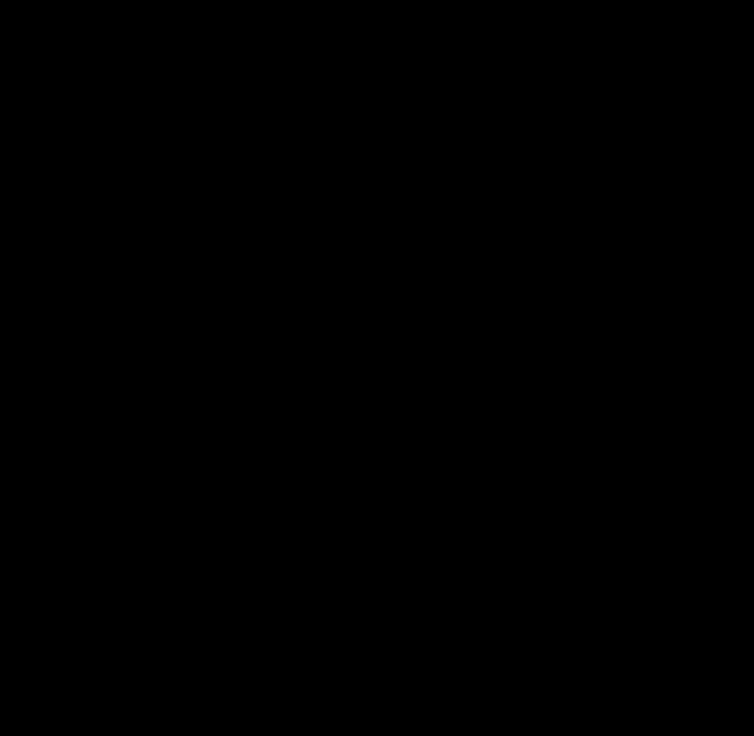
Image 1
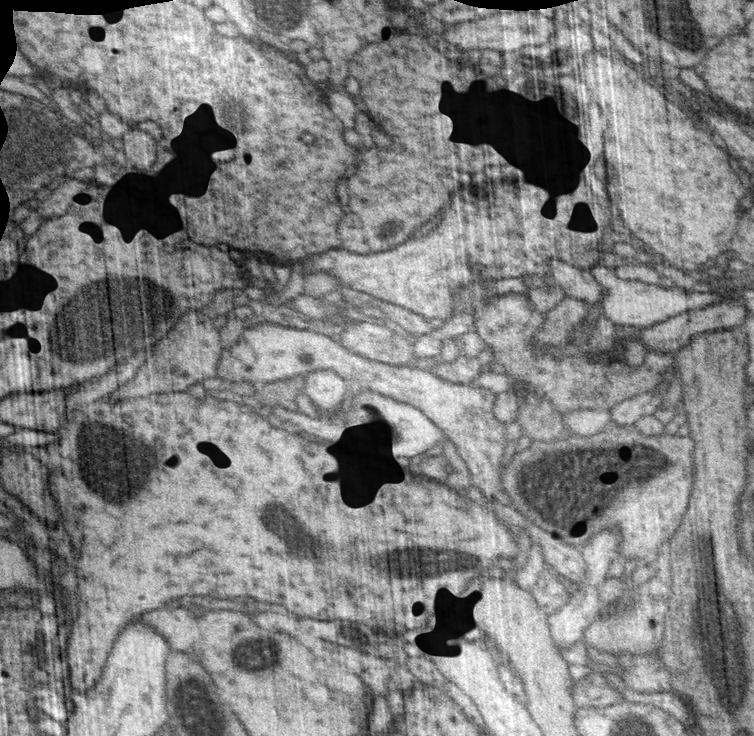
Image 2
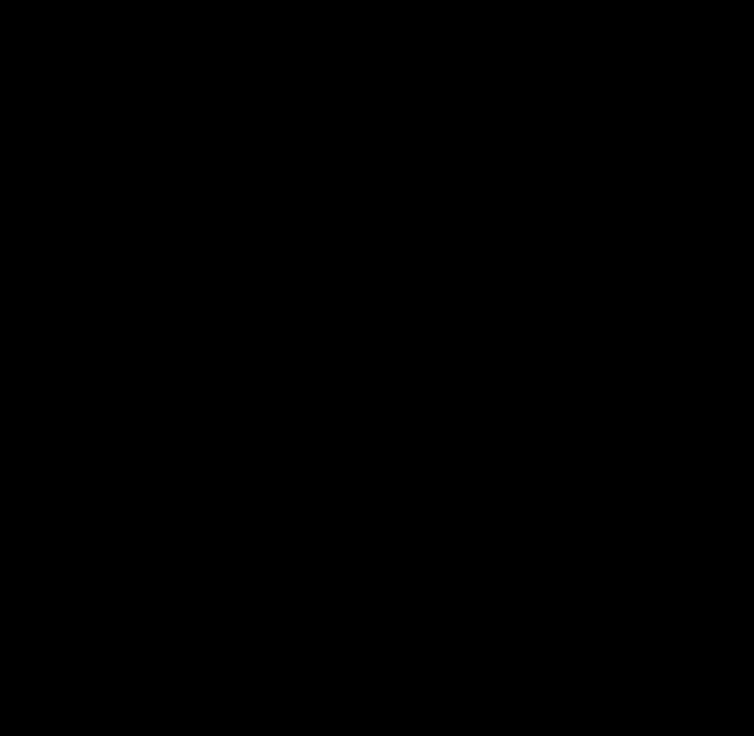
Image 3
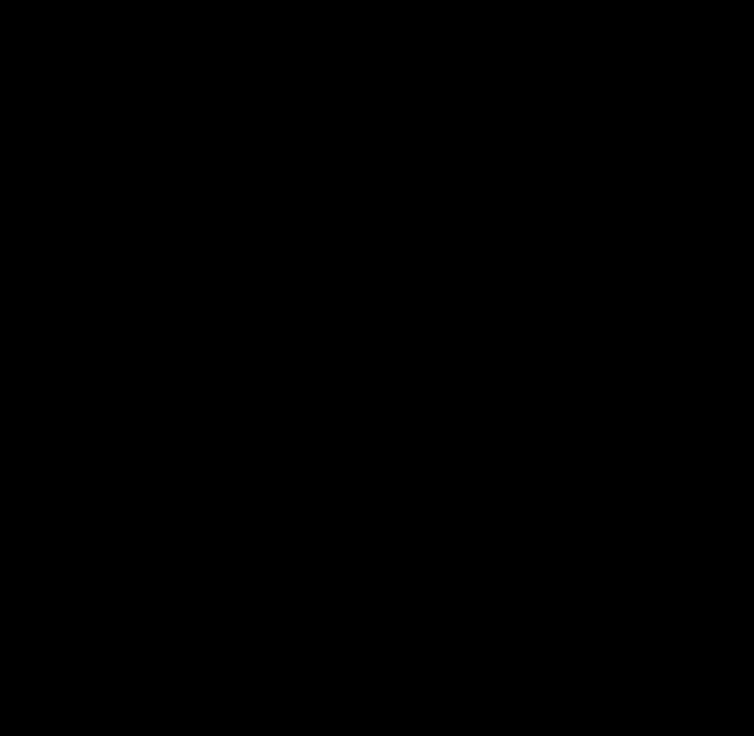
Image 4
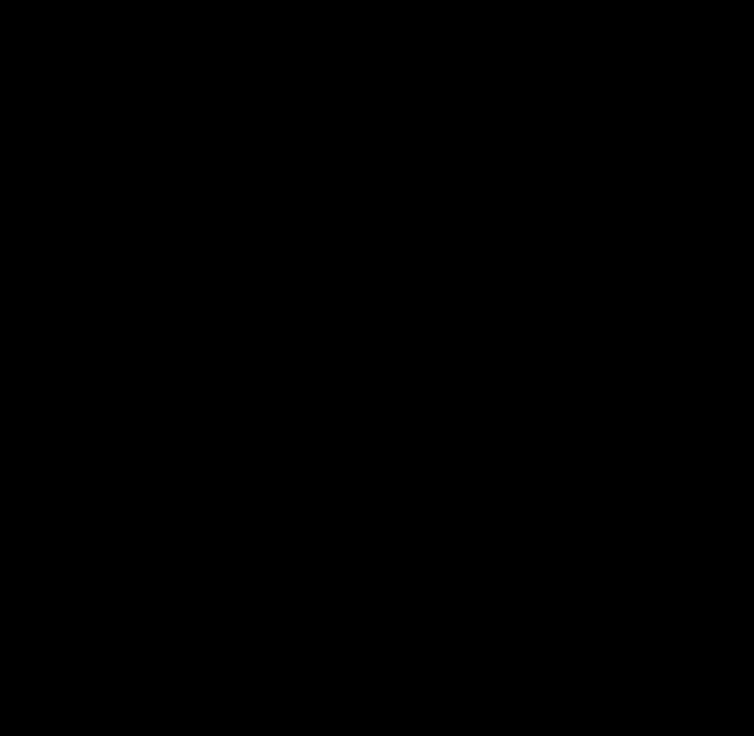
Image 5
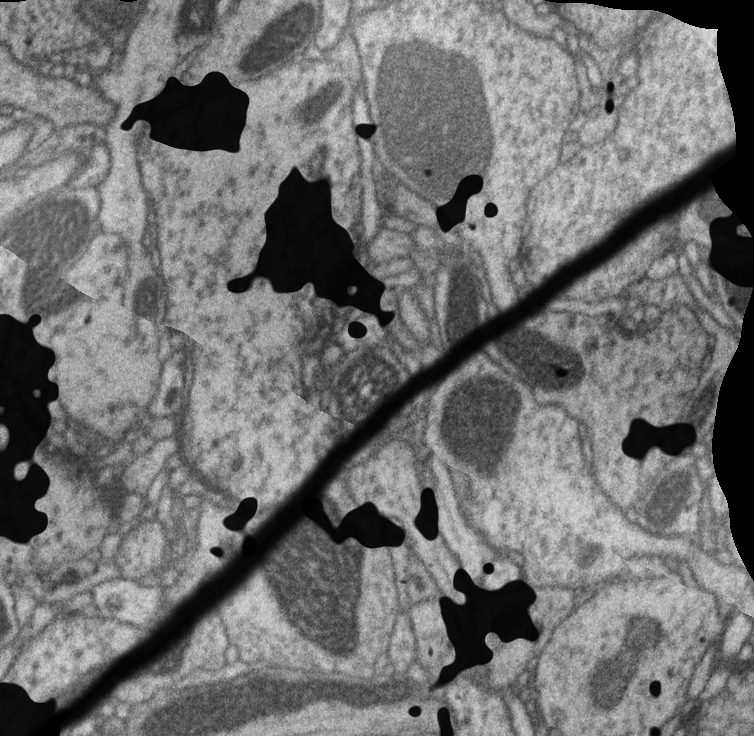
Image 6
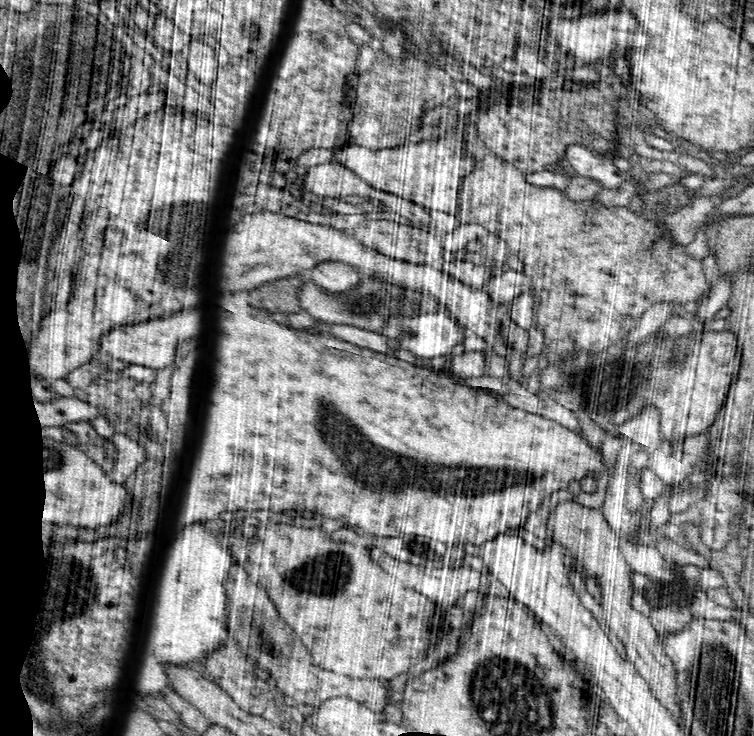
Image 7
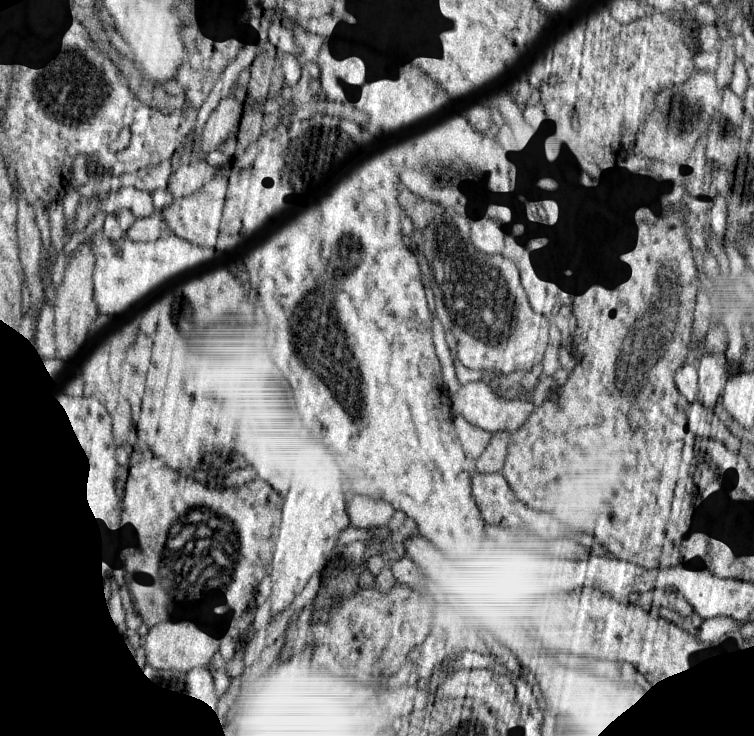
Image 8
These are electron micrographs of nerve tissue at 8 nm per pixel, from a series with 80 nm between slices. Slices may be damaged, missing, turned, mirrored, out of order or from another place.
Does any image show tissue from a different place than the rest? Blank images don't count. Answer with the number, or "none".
none

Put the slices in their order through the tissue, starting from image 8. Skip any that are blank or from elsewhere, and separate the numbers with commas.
8, 7, 2, 6

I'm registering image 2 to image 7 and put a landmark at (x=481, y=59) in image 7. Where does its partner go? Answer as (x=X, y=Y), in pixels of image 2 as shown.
(x=477, y=171)

